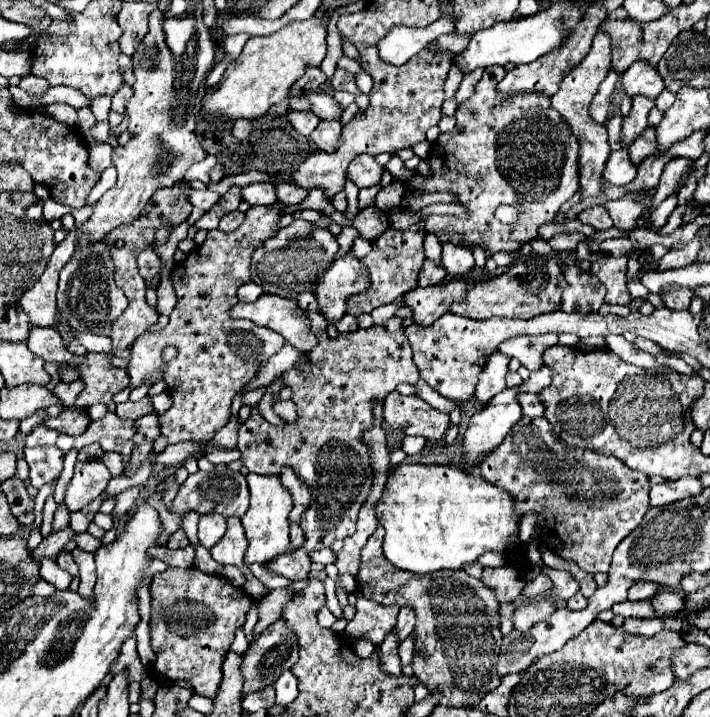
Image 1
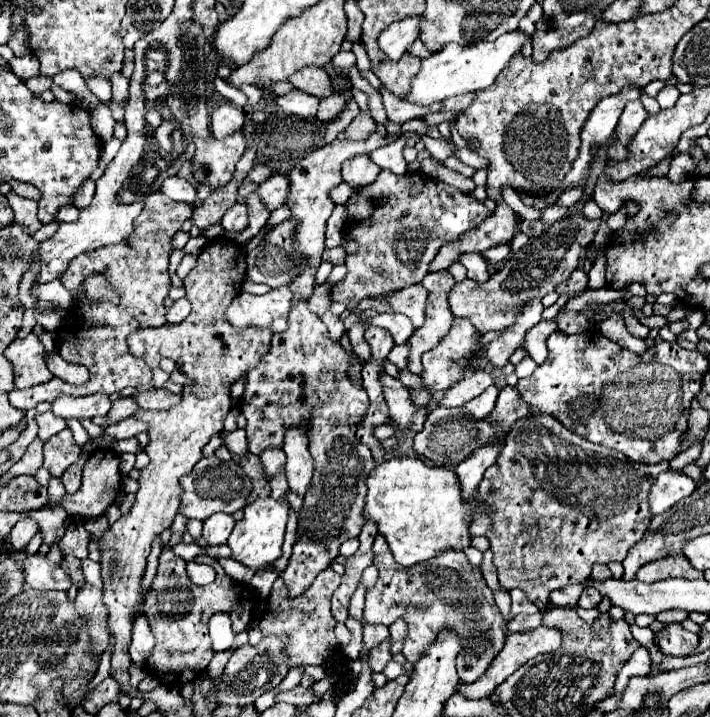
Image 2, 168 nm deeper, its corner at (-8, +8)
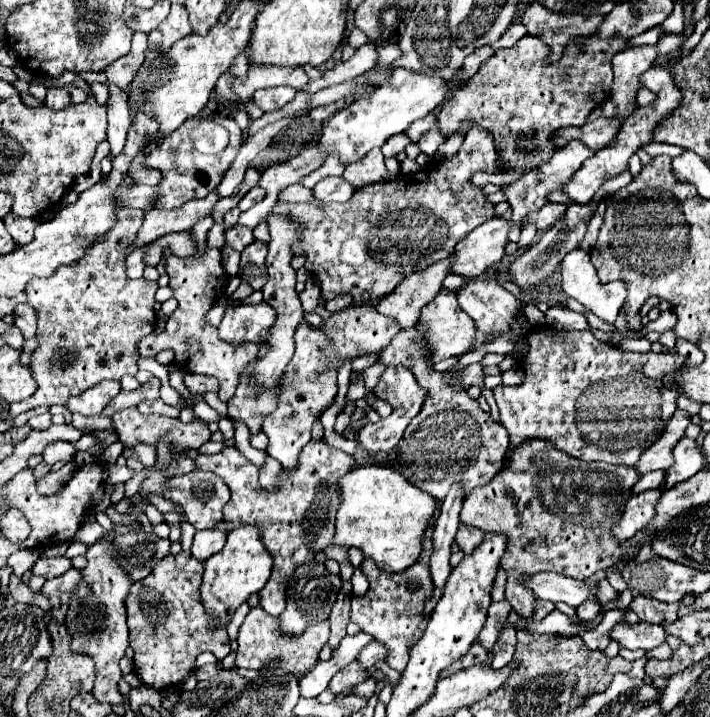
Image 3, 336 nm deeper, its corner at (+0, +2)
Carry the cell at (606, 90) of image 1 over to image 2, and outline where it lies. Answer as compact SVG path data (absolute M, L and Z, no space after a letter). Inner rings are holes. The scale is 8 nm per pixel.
M570 187L570 189L566 189L560 197L558 197L558 205L562 205L562 207L572 207L572 205L576 205L580 199L582 199L582 195L584 195L584 191L582 191L582 187Z

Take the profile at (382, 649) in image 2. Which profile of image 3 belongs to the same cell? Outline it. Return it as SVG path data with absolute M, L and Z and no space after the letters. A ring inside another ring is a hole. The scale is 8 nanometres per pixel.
M352 661L348 667L344 667L342 671L338 671L332 681L330 681L330 691L332 693L342 693L346 689L354 689L356 685L360 685L364 679L368 677L366 669L360 665L360 661Z

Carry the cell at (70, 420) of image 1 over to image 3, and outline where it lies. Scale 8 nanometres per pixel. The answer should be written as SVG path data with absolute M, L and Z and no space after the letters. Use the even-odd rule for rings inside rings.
M102 381L100 385L84 391L82 395L78 397L72 397L68 399L66 403L66 409L74 415L74 413L80 413L80 415L100 415L102 409L110 403L110 399L114 399L120 391L120 383L118 381Z

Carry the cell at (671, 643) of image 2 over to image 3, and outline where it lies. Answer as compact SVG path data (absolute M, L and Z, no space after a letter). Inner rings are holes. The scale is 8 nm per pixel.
M620 621L612 633L612 639L620 641L622 647L626 649L656 649L658 645L666 643L666 631L662 625L650 625L650 623L638 623L638 625L628 625L626 621Z

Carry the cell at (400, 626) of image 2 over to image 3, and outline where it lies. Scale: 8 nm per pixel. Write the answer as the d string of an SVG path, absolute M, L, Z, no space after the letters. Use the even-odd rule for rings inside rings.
M372 641L372 643L368 643L364 649L362 649L362 653L358 655L358 659L364 663L364 667L374 667L378 661L384 661L386 659L386 655L388 655L388 647L384 645L384 643L380 643L380 641Z

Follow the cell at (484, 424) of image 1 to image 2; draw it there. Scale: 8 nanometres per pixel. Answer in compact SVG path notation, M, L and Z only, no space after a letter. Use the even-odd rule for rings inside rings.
M488 443L484 447L480 447L478 451L474 451L472 457L468 457L466 461L462 461L456 467L456 477L460 481L462 487L462 499L472 499L472 495L478 489L478 483L482 481L484 471L498 459L502 445L500 443Z

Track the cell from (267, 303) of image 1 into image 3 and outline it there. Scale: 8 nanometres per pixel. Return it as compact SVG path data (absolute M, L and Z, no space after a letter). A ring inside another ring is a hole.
M236 305L228 307L224 313L222 323L218 325L218 333L228 343L242 343L242 341L264 341L262 331L270 329L276 321L276 311L266 305Z

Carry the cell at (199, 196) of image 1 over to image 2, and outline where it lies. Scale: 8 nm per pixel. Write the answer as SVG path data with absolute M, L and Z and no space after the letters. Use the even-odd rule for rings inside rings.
M180 177L164 179L164 183L160 185L158 191L168 195L172 201L178 201L178 203L192 203L196 199L196 187L190 181L180 179Z

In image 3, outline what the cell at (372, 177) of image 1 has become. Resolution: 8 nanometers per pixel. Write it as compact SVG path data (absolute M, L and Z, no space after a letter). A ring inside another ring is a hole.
M324 177L322 181L318 181L314 185L314 195L320 201L338 201L344 203L352 197L352 193L356 191L354 185L350 185L344 177Z

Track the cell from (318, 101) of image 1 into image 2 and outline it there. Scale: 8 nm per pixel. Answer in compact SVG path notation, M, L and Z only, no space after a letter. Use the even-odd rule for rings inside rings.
M304 67L304 71L296 71L296 75L292 75L292 79L288 79L288 81L296 89L302 89L318 99L334 95L332 81L330 81L328 73L320 67Z

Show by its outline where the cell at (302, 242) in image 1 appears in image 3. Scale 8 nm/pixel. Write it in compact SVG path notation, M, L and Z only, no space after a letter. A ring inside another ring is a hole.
M254 241L242 251L238 277L246 281L252 289L262 289L268 281L266 255L268 255L268 243L264 241Z

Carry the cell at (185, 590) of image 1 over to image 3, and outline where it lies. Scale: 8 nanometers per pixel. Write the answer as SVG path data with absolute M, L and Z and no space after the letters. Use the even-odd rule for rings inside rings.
M190 553L166 555L148 577L134 583L128 595L126 609L130 647L134 649L134 673L158 691L182 683L182 679L192 673L196 657L202 651L212 651L218 659L230 651L226 625L216 631L216 619L212 619L200 599L202 573L202 563L190 557Z

